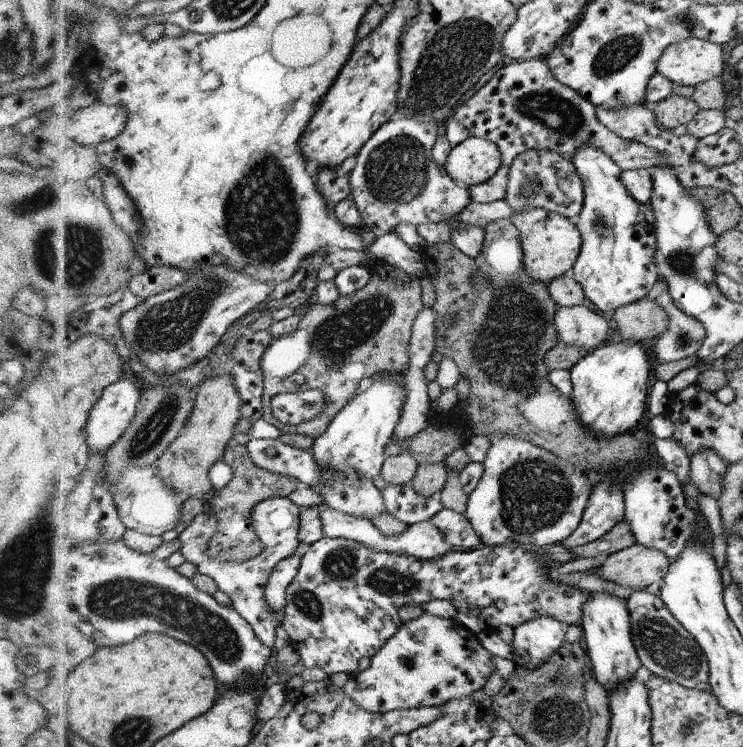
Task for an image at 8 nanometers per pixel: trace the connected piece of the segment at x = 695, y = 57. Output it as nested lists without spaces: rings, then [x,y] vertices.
[[[696,38],[668,46],[659,59],[657,73],[676,86],[701,85],[721,77],[724,70],[724,52],[720,45]]]

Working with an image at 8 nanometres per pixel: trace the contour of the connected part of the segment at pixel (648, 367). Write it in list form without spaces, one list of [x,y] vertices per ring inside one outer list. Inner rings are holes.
[[[623,340],[618,344],[607,341],[605,346],[598,347],[581,359],[569,372],[573,385],[571,402],[574,403],[579,420],[591,433],[601,437],[616,437],[620,433],[630,431],[638,424],[646,410],[646,396],[650,388],[650,372],[654,370],[654,364],[650,364],[644,342]]]

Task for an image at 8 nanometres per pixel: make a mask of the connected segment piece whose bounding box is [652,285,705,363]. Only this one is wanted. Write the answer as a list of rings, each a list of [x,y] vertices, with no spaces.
[[[667,285],[655,302],[659,303],[671,318],[667,331],[653,339],[652,350],[655,351],[657,362],[672,363],[696,355],[705,336],[704,326],[698,320],[686,316],[673,304]]]

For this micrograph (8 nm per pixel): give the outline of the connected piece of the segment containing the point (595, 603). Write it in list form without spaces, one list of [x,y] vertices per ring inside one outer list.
[[[596,592],[588,595],[582,610],[581,628],[583,645],[591,661],[592,674],[606,690],[623,685],[636,677],[636,671],[642,665],[631,634],[631,612],[627,600],[609,595],[608,592]]]

